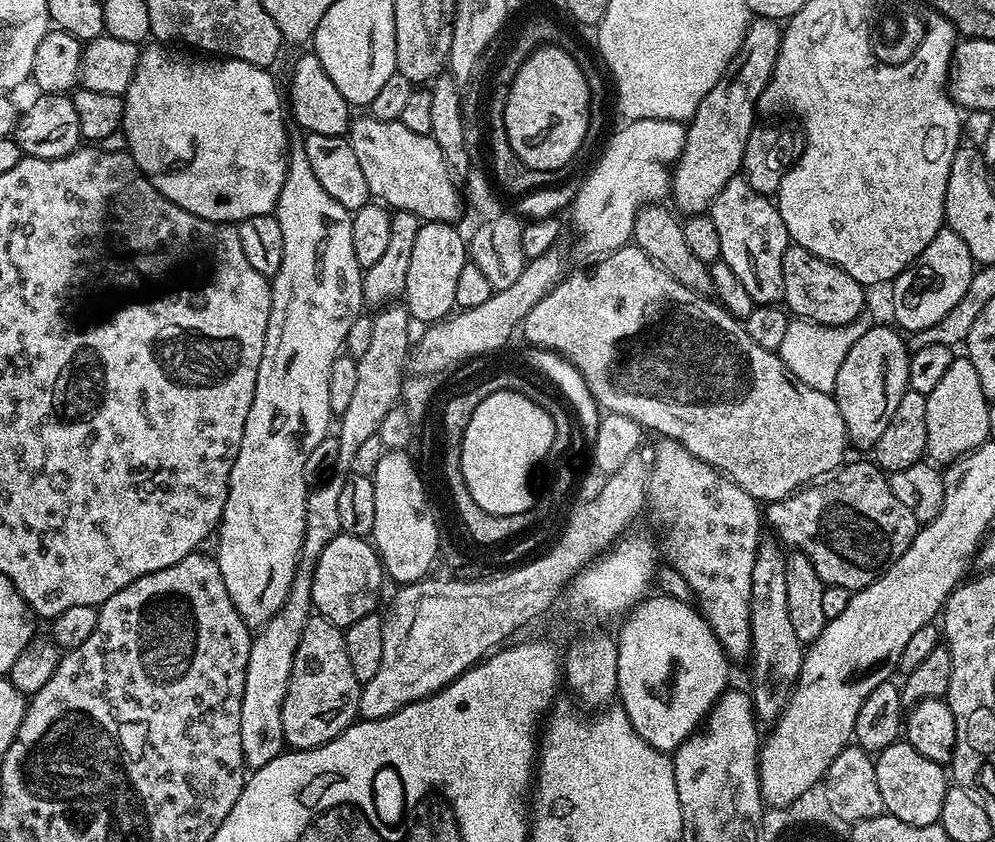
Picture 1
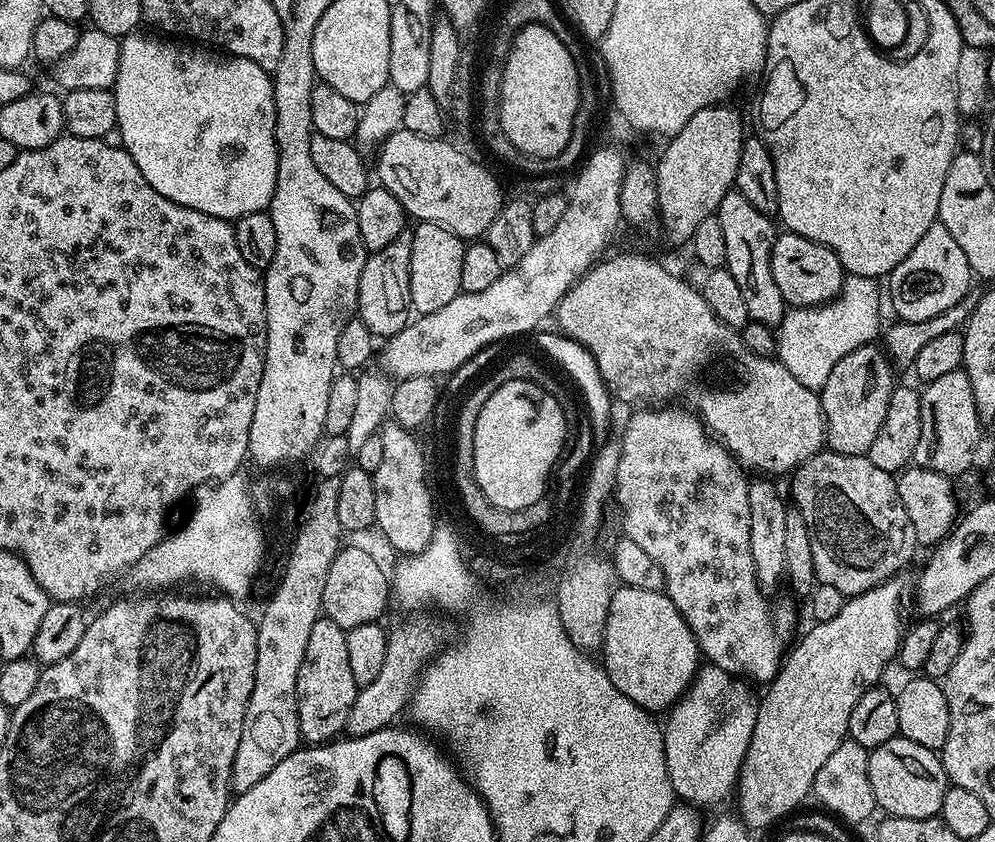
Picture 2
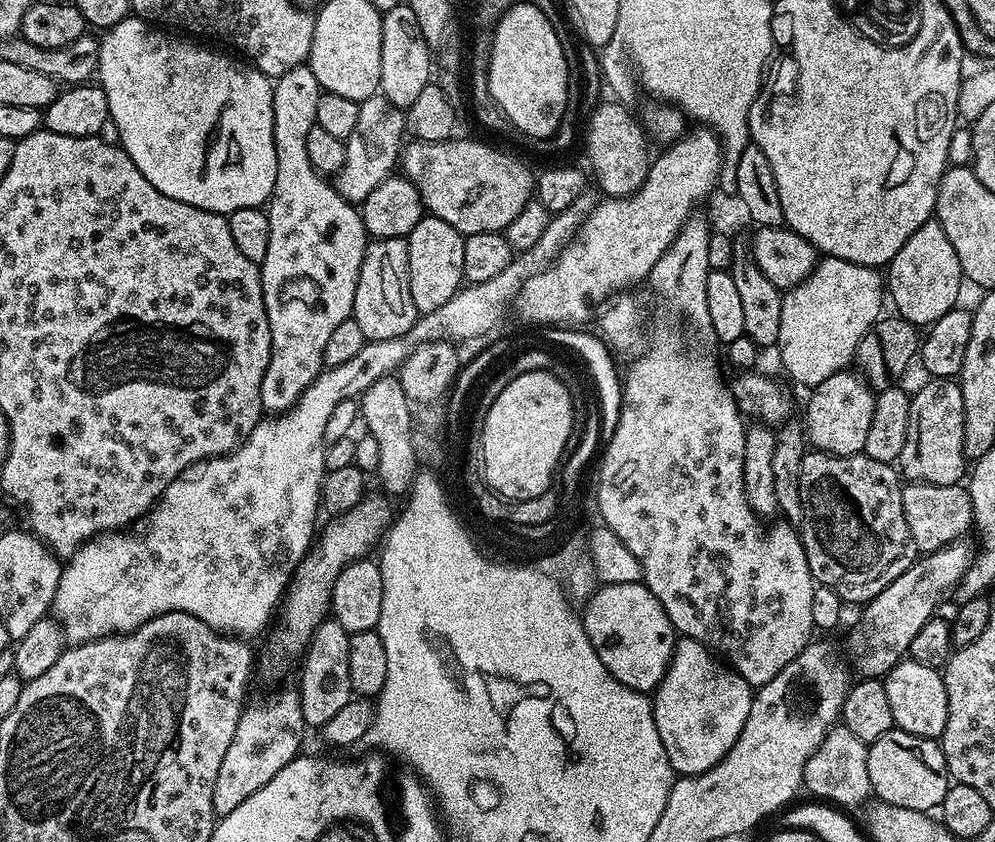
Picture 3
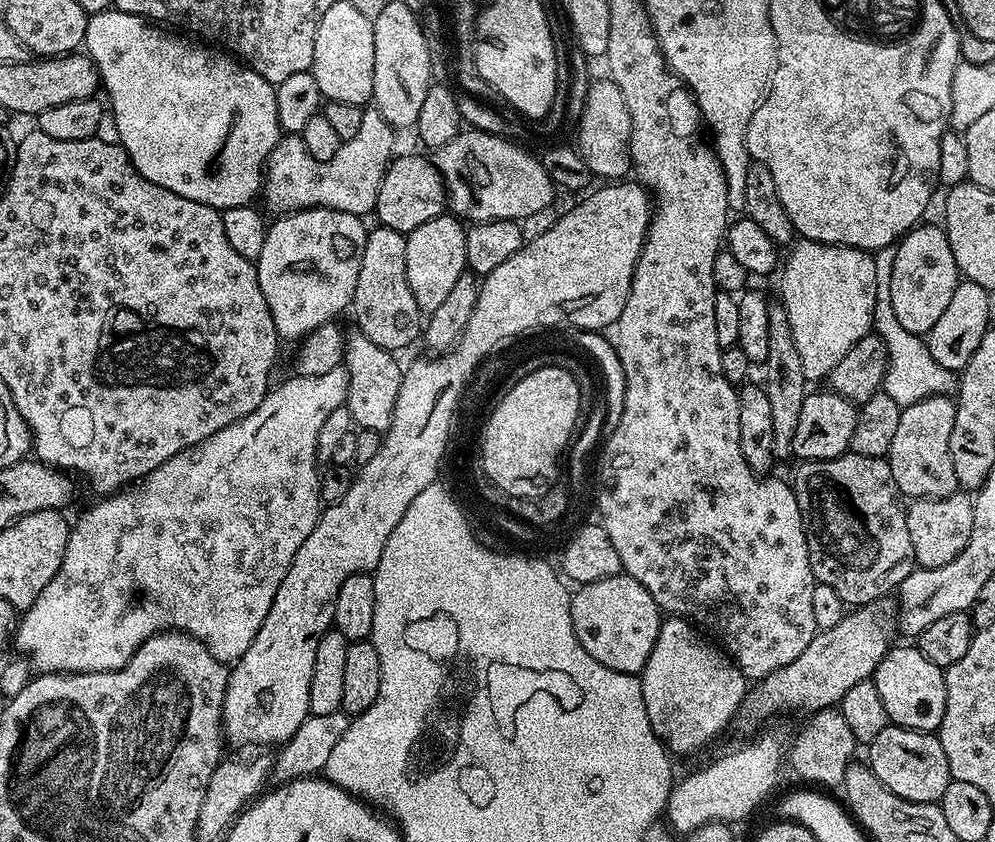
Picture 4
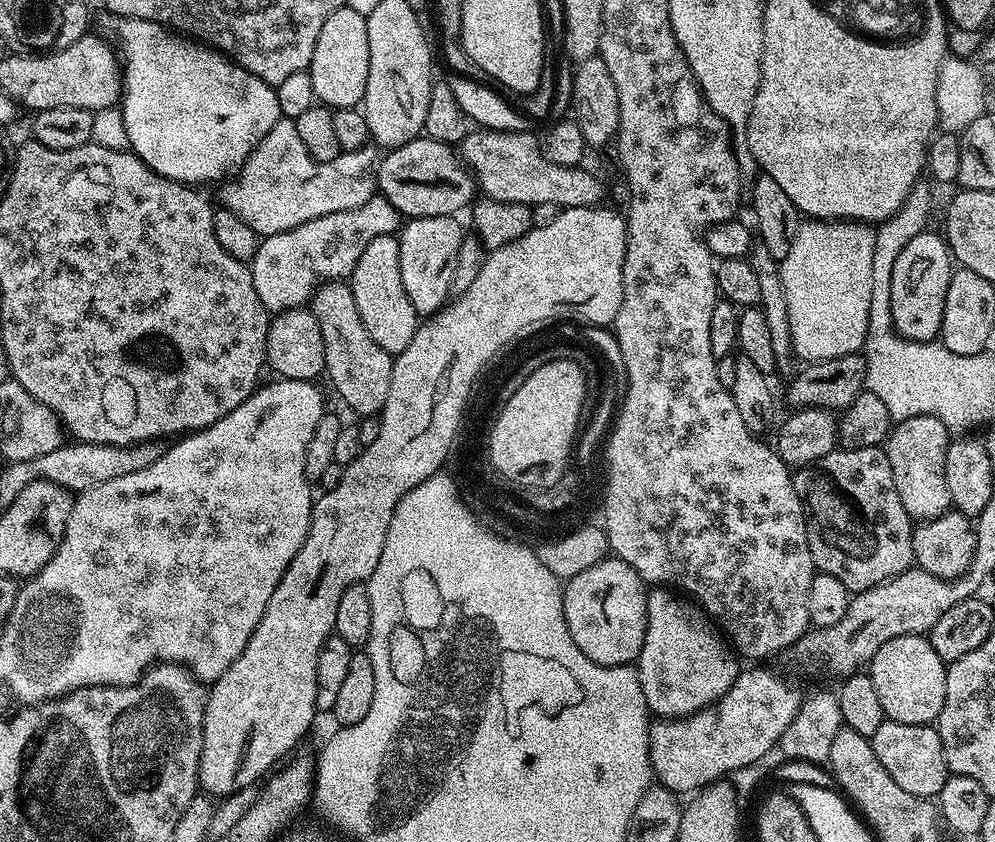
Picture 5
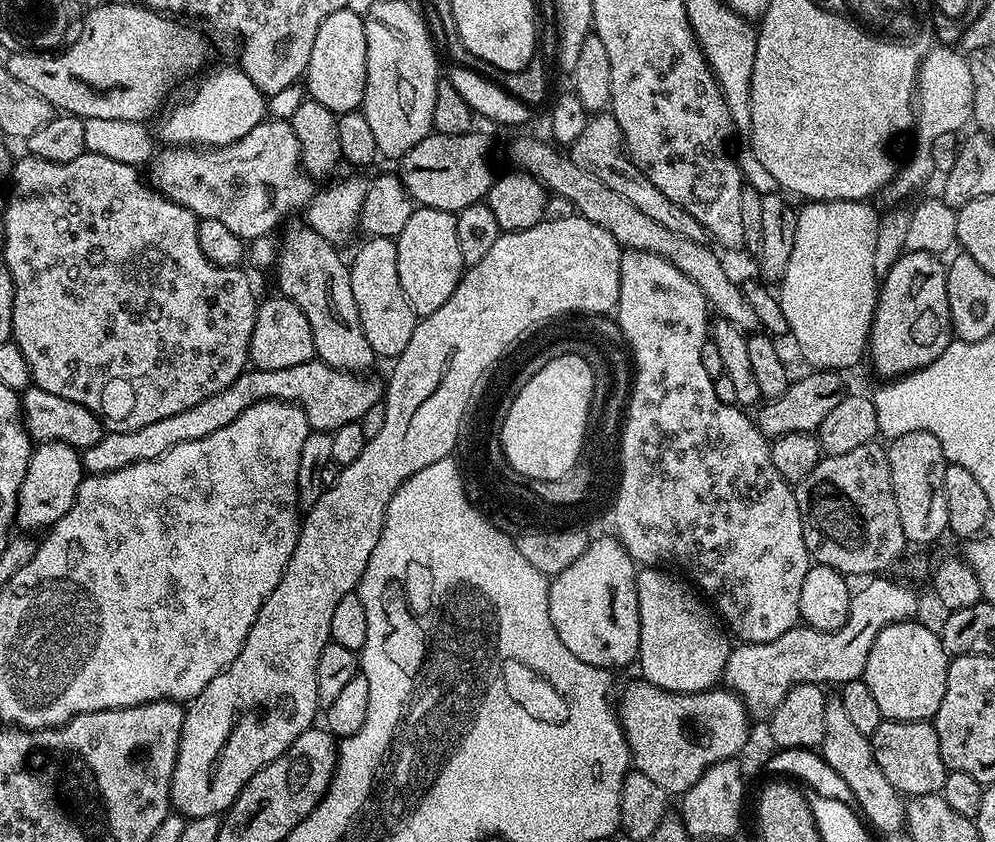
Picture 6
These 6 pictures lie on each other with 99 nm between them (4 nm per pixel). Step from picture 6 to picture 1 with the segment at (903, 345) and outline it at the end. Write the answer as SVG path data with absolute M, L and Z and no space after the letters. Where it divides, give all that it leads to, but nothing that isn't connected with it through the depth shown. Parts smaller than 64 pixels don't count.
M941 228L938 234L934 234L930 246L918 254L915 262L891 281L892 316L897 320L895 323L905 333L911 334L942 322L942 318L946 318L946 314L950 314L950 310L954 310L954 306L958 306L958 302L962 302L968 293L973 271L974 261L970 250L966 248L966 242L962 242L962 238L958 238L951 228Z

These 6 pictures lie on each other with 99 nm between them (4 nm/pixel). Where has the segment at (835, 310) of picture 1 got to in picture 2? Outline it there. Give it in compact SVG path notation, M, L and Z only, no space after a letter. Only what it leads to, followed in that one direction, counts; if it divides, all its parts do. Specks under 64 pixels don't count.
M787 230L781 231L772 243L770 274L774 274L774 283L778 285L785 305L794 308L813 308L825 304L827 300L834 300L840 293L846 275L834 250Z

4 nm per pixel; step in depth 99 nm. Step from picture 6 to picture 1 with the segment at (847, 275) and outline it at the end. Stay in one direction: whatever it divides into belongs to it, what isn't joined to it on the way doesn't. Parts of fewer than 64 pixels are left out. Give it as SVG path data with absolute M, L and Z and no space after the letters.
M803 318L789 319L786 334L783 335L778 351L780 361L787 366L788 373L795 380L806 382L806 386L810 386L814 390L822 390L829 394L835 393L838 366L842 366L846 354L850 354L850 346L854 346L854 342L858 342L858 338L862 338L862 334L866 334L866 330L870 327L869 321L866 320L861 318L853 324L826 326Z

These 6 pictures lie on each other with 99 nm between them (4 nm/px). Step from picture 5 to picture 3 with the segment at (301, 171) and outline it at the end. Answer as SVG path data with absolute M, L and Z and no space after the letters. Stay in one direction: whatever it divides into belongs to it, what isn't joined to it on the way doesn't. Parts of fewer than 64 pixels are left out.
M383 94L361 100L358 122L354 125L354 134L350 134L350 138L346 141L348 157L342 170L335 173L334 176L338 194L342 194L342 198L346 198L350 204L363 205L370 190L377 188L380 183L397 171L405 140L405 109L394 106L394 102L387 100Z

